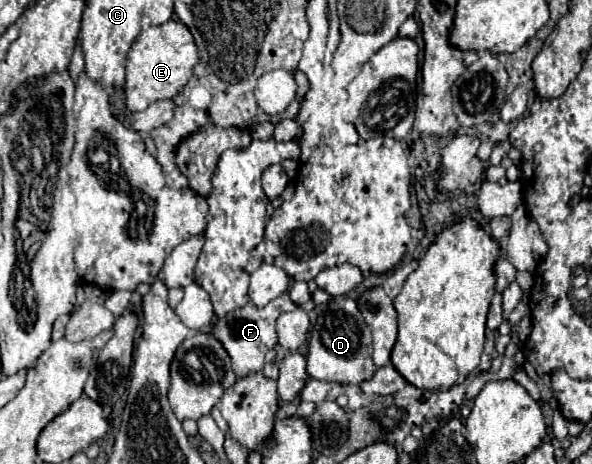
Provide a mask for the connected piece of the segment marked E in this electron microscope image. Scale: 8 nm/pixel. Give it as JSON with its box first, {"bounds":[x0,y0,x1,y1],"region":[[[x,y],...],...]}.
{"bounds":[124,19,198,113],"region":[[[170,19],[156,27],[142,27],[138,39],[134,39],[126,57],[124,109],[134,113],[146,109],[152,101],[174,99],[174,95],[190,79],[196,61],[198,61],[198,51],[192,41],[192,35],[176,19]]]}

